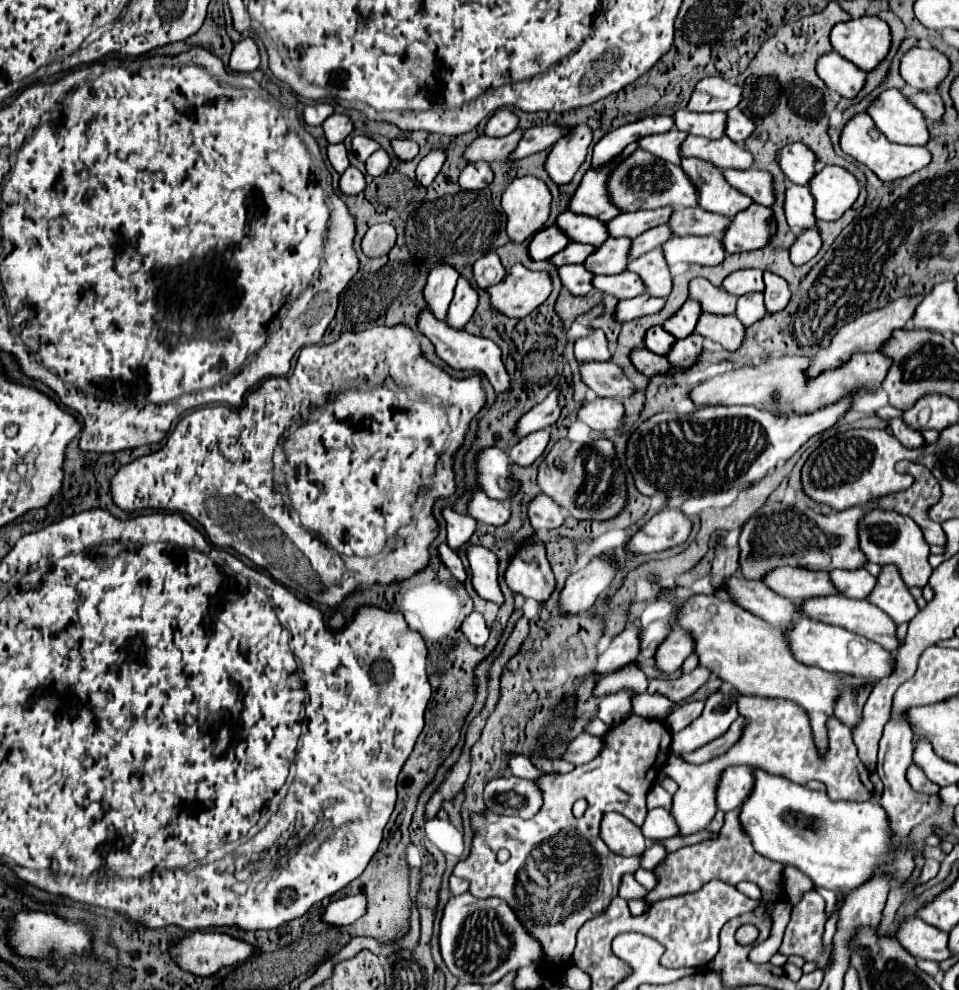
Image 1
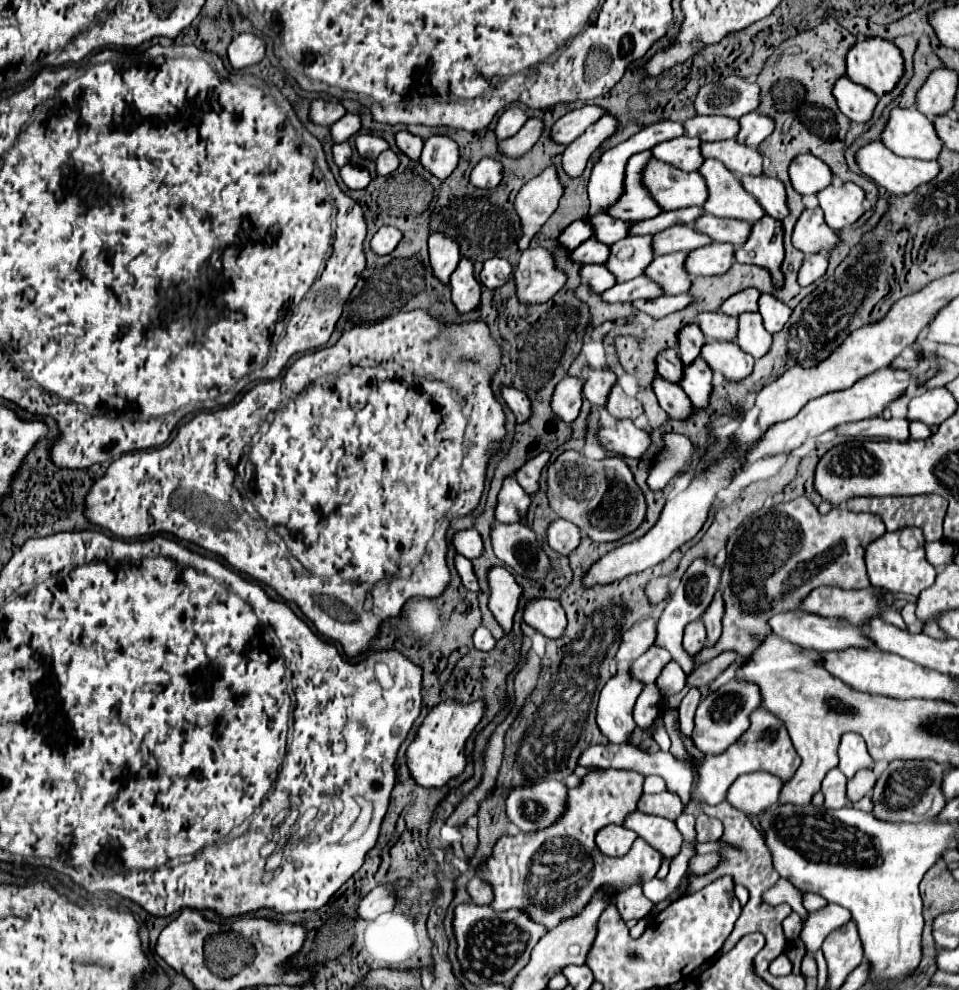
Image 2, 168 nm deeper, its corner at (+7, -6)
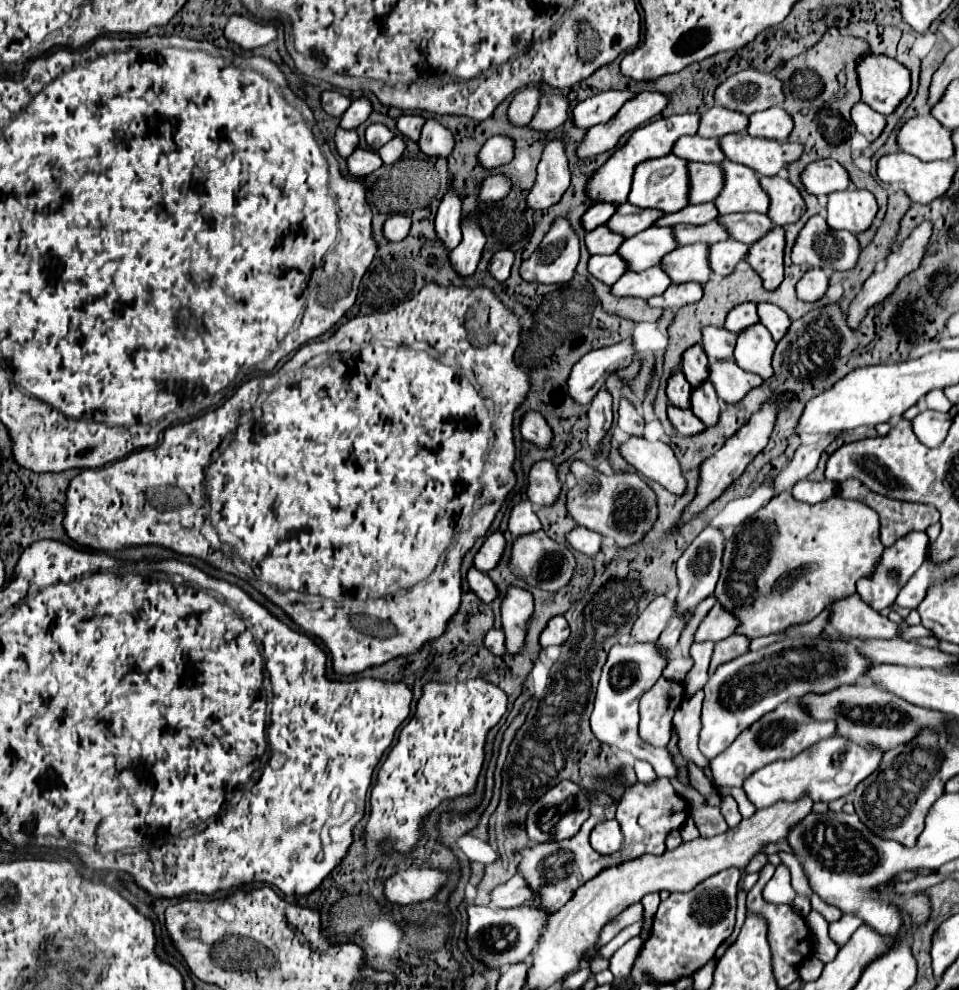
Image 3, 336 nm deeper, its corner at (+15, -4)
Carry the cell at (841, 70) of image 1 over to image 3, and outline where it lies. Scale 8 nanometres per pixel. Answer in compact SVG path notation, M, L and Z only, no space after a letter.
M862 101L852 107L852 121L856 123L856 129L868 139L868 143L876 141L886 127L886 117L876 113L872 107L868 107Z

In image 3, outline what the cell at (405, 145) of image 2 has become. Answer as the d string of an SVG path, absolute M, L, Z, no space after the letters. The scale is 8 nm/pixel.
M400 115L398 117L398 131L414 141L418 141L420 137L420 129L426 123L426 119L422 115Z

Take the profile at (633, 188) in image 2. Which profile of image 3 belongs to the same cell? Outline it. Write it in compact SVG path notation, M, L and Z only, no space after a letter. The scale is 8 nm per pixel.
M668 155L668 157L644 161L636 167L628 203L636 207L650 207L650 209L662 209L664 213L674 213L688 205L688 191L690 191L688 161L676 155Z

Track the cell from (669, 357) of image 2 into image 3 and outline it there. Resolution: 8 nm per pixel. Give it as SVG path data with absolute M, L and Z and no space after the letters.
M676 373L670 381L668 381L668 387L666 387L666 393L668 393L668 399L674 407L680 407L680 409L690 409L690 393L692 393L692 387L690 383L684 379L682 373Z

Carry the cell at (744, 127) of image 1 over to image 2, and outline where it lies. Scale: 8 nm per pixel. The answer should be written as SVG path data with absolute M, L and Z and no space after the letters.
M748 113L740 117L740 133L736 135L736 141L748 147L758 147L774 129L774 121L760 113Z

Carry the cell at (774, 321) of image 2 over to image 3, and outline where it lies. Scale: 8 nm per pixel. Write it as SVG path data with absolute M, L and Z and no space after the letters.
M760 303L758 305L758 315L760 315L762 325L772 333L772 337L774 337L776 343L786 335L788 327L792 323L790 317L780 307L776 307L772 303Z

